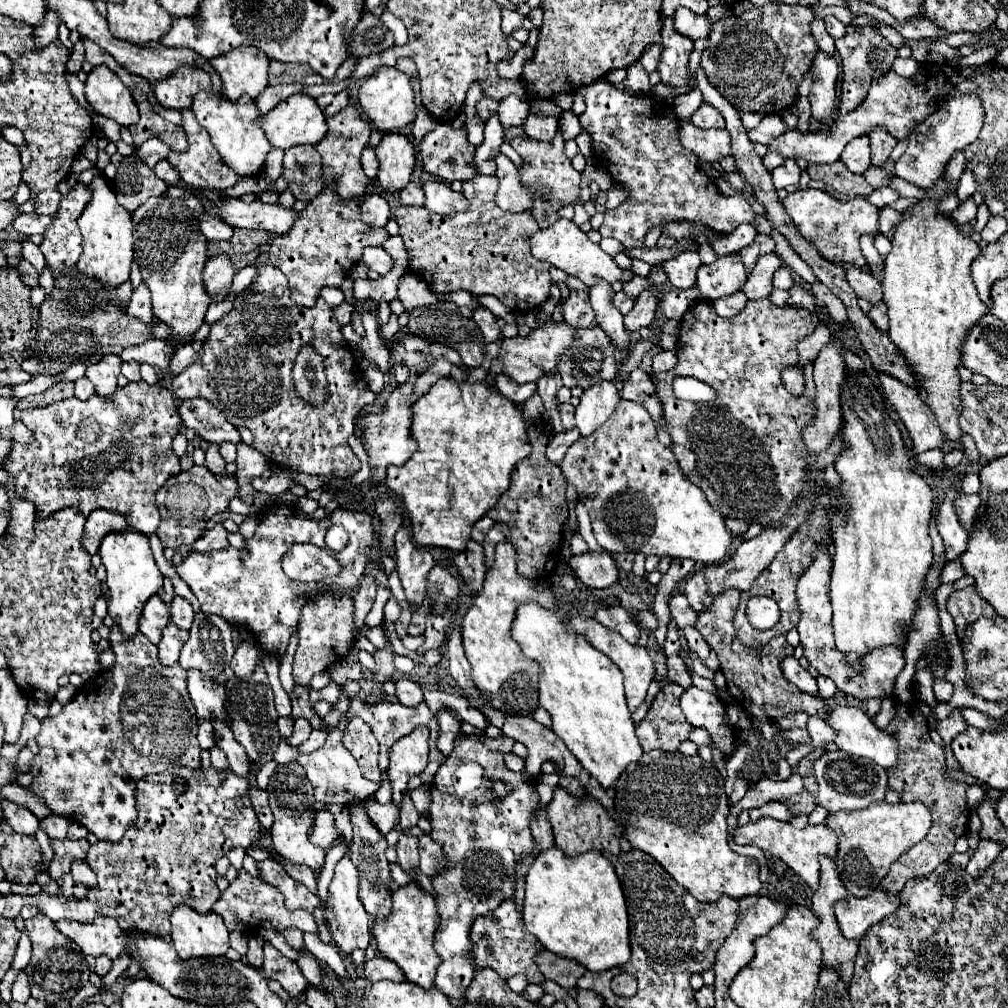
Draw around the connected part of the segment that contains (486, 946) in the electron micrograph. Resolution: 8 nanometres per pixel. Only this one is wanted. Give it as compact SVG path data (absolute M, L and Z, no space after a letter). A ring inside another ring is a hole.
M511 899L503 901L503 905L499 905L499 909L495 909L495 913L491 913L491 917L477 917L475 925L471 927L471 939L475 941L475 965L477 967L491 967L495 969L501 977L509 979L513 975L525 975L529 983L537 983L541 985L545 981L545 977L541 975L541 971L537 969L533 957L537 951L543 949L541 941L527 933L521 915L515 911L515 903Z

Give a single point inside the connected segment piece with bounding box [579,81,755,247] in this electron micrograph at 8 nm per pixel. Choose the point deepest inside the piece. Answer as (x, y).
(635, 139)

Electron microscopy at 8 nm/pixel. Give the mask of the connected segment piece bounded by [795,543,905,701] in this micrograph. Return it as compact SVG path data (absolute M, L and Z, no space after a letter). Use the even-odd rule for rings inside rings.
M819 545L813 555L813 563L807 567L807 571L797 581L797 603L801 611L801 619L797 623L797 631L801 635L801 643L805 647L805 657L809 659L811 667L817 669L819 675L825 675L835 681L837 689L843 691L847 697L869 701L869 699L887 699L893 695L895 677L905 667L905 647L897 645L885 645L881 649L873 649L859 661L859 673L851 669L851 665L845 659L845 653L841 653L833 639L833 625L831 625L831 603L827 599L827 581L831 577L831 555L827 551L827 545Z

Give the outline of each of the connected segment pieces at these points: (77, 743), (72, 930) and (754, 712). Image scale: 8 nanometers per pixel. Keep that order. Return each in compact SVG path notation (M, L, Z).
M113 625L109 641L117 657L109 671L111 675L101 671L95 677L97 685L83 685L71 703L63 705L63 711L57 717L41 721L41 731L35 737L39 745L41 771L29 789L45 799L51 813L77 821L101 841L121 841L137 815L137 781L143 775L159 771L161 765L185 765L195 769L201 765L201 749L197 743L197 715L187 693L187 673L183 667L179 663L163 667L157 657L157 645L153 645L143 633L125 637L119 625Z
M97 917L93 923L57 921L57 929L71 937L85 955L107 955L119 959L127 951L127 935L111 917Z
M727 589L723 593L719 593L713 599L713 605L709 609L705 609L699 615L699 621L695 625L695 629L699 629L699 633L705 637L705 641L709 641L709 645L717 651L719 655L719 663L721 663L721 671L727 677L727 689L729 693L735 697L735 701L751 715L751 719L759 719L759 721L777 721L783 715L789 713L797 713L803 711L809 717L821 717L827 719L829 715L829 707L823 699L817 699L807 693L801 693L799 689L791 691L787 689L787 679L783 675L781 669L781 661L785 657L793 655L793 647L787 643L785 635L777 635L771 639L769 645L765 645L761 651L755 649L747 649L733 631L731 625L731 617L735 615L735 597L739 595L737 589Z

